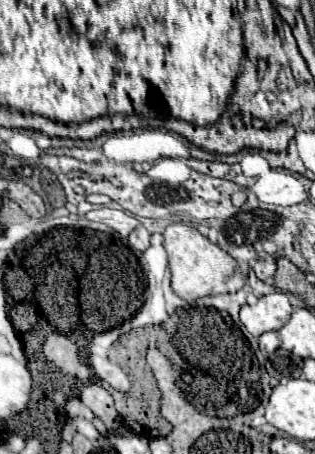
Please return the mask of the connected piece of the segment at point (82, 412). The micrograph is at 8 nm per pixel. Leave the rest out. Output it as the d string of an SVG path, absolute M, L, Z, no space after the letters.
M70 398L70 400L66 402L66 412L68 412L70 416L82 416L82 418L86 418L86 420L92 420L92 418L94 418L94 414L90 412L90 408L86 408L78 398Z

